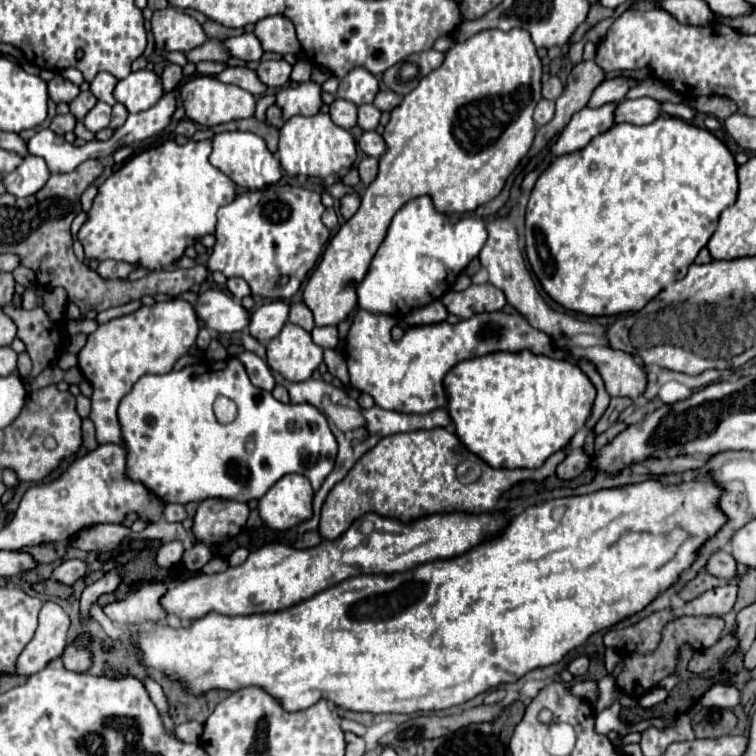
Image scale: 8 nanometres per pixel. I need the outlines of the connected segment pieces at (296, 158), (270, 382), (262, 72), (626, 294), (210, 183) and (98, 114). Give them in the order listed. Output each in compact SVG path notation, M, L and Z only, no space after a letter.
M323 112L315 116L293 116L281 126L279 136L279 160L287 174L291 176L317 176L327 178L343 168L351 168L357 158L355 138L349 130L331 122L331 118Z
M243 352L237 358L245 364L247 374L249 374L251 382L257 388L267 390L267 392L271 392L275 388L275 378L273 378L273 374L271 374L271 370L269 370L269 366L267 366L265 360L261 360L259 356L255 356L253 352Z
M281 58L281 60L269 60L269 62L261 62L257 68L257 76L261 78L263 84L267 84L269 88L281 88L289 82L291 76L291 66Z
M659 116L655 122L645 126L635 124L615 124L611 130L595 136L585 148L579 152L557 156L537 178L531 198L525 212L525 240L527 240L527 258L529 264L541 282L543 290L551 300L561 304L565 310L581 312L587 316L617 316L625 312L639 312L645 308L661 288L667 288L669 284L681 280L685 276L687 268L693 264L699 250L709 242L717 228L717 220L725 208L729 208L737 198L737 164L733 160L733 154L727 150L727 146L717 140L709 130L697 128L681 118L671 116Z
M173 138L163 140L161 144L147 148L139 154L133 154L117 172L113 172L103 184L97 188L97 196L93 200L91 210L87 212L87 220L81 226L77 238L83 244L85 258L89 260L121 260L129 264L139 264L139 268L151 272L169 272L177 270L177 262L183 258L185 250L193 246L205 234L215 232L217 210L229 204L235 198L235 184L225 176L219 168L211 166L211 138L205 140L189 140L185 144L177 144Z
M97 102L83 118L83 124L87 126L87 130L99 132L109 126L109 120L111 120L111 106L105 102Z

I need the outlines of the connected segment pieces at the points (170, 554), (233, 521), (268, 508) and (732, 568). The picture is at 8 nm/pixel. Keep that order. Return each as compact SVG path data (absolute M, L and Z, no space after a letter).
M179 540L167 542L167 544L163 544L159 548L159 552L156 555L156 562L161 568L171 568L171 566L175 566L181 560L183 552L185 552L183 542L179 542Z
M205 500L199 504L193 518L193 534L197 540L207 542L217 540L217 536L237 536L249 516L249 508L235 500Z
M287 474L259 500L259 514L271 528L287 530L311 518L311 504L311 482L301 474Z
M729 546L719 548L717 552L713 552L713 556L709 558L709 562L707 562L705 568L707 568L707 572L711 572L713 576L717 576L719 580L731 580L731 578L735 578L735 574L737 574L737 564L735 564L735 560L733 560L733 556L731 556Z

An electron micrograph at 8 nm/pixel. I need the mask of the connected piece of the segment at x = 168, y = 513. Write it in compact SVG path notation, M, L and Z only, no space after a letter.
M165 504L163 518L167 522L183 522L185 520L185 508L181 504Z

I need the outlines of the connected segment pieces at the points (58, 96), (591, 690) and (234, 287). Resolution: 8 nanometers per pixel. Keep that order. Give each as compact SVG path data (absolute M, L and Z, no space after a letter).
M59 72L55 74L55 78L51 80L51 82L47 82L47 88L49 88L49 98L55 102L55 104L59 104L59 102L71 102L81 90L79 90L79 86L75 86L73 82L69 82L69 80L65 80Z
M593 680L577 682L577 684L571 686L571 692L573 692L575 696L583 696L583 698L595 702L595 700L597 700L597 682L593 682Z
M229 278L229 280L227 280L227 288L229 288L229 292L231 292L237 300L241 300L241 298L245 298L245 296L251 294L251 292L249 292L249 284L247 284L243 278Z

